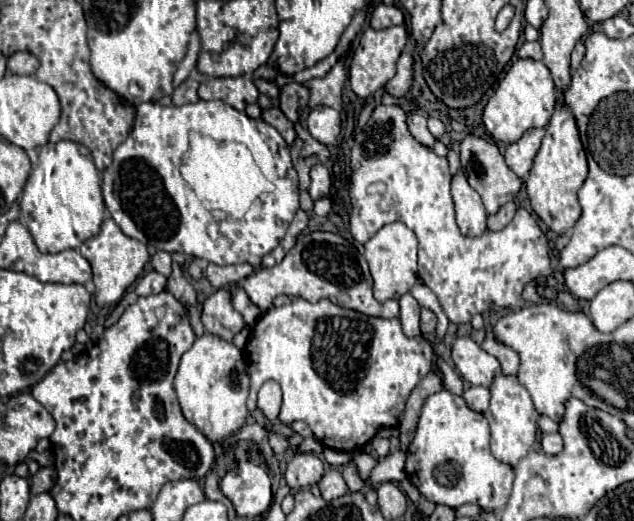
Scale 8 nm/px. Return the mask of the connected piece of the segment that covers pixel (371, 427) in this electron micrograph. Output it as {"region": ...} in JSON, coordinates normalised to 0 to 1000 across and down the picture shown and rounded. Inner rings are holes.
{"region":[[[465,572],[459,583],[450,583],[450,587],[440,587],[440,591],[424,591],[418,599],[418,607],[412,603],[412,610],[405,614],[396,645],[393,645],[393,656],[386,664],[386,687],[390,687],[390,710],[393,710],[393,726],[396,726],[396,749],[393,749],[393,768],[390,768],[390,783],[393,791],[402,791],[405,787],[405,752],[412,745],[415,733],[421,729],[434,729],[443,737],[443,749],[446,749],[446,775],[443,775],[443,795],[440,795],[440,806],[446,814],[462,814],[465,806],[478,806],[487,814],[487,821],[494,821],[494,837],[513,856],[513,860],[525,860],[525,864],[541,864],[541,868],[554,868],[554,864],[563,864],[569,856],[576,856],[601,821],[620,821],[629,814],[632,798],[636,798],[636,783],[639,783],[639,768],[642,760],[648,756],[648,749],[655,745],[655,737],[683,706],[683,668],[680,660],[667,649],[667,645],[658,645],[658,649],[642,649],[636,641],[632,618],[623,610],[623,614],[604,614],[604,610],[585,610],[585,607],[573,607],[560,595],[547,595],[547,591],[538,591],[532,583],[525,583],[522,576],[503,576],[497,583],[478,576],[478,572]]]}

